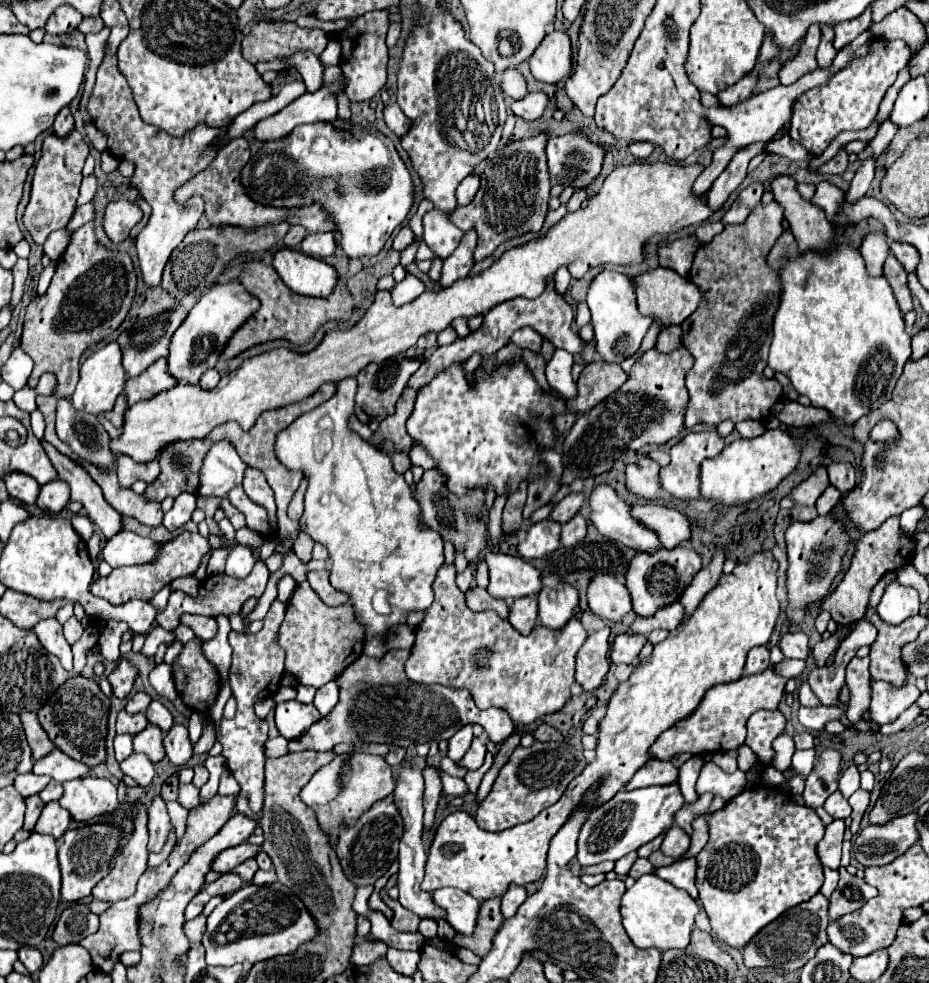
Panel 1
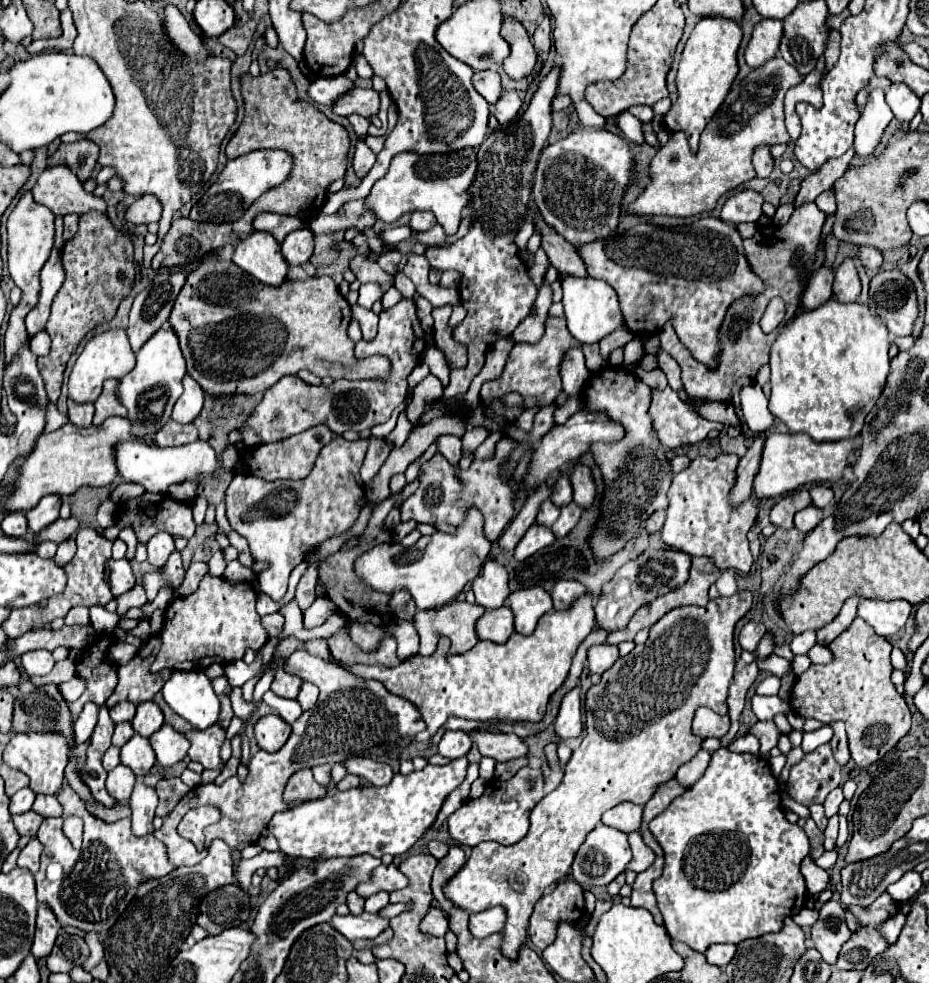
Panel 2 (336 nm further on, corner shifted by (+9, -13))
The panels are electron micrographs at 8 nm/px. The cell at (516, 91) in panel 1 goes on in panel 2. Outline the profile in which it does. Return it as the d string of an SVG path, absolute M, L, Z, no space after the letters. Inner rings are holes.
M497 71L475 73L473 85L487 99L489 105L493 105L495 101L499 101L499 97L501 97L501 81L499 81L499 73Z

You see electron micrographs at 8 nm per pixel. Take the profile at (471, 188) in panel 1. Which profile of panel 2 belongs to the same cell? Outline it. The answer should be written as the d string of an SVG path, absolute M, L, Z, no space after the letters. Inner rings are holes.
M415 211L411 215L411 229L415 229L415 231L427 231L435 223L437 223L437 219L431 211Z

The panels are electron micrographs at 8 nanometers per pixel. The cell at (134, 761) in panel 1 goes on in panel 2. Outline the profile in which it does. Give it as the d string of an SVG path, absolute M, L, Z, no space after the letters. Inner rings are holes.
M117 765L113 771L109 771L109 777L107 777L107 791L113 799L117 799L119 803L121 801L127 801L131 791L135 787L135 773L125 767L125 765Z

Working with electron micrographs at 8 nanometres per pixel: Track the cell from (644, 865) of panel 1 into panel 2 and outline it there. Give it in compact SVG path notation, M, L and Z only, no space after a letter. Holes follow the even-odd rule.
M657 853L655 863L637 875L637 879L633 883L633 893L631 893L631 905L649 909L657 923L663 923L663 917L661 917L661 911L657 907L657 899L653 893L653 881L659 877L659 873L663 873L664 862L663 853Z

